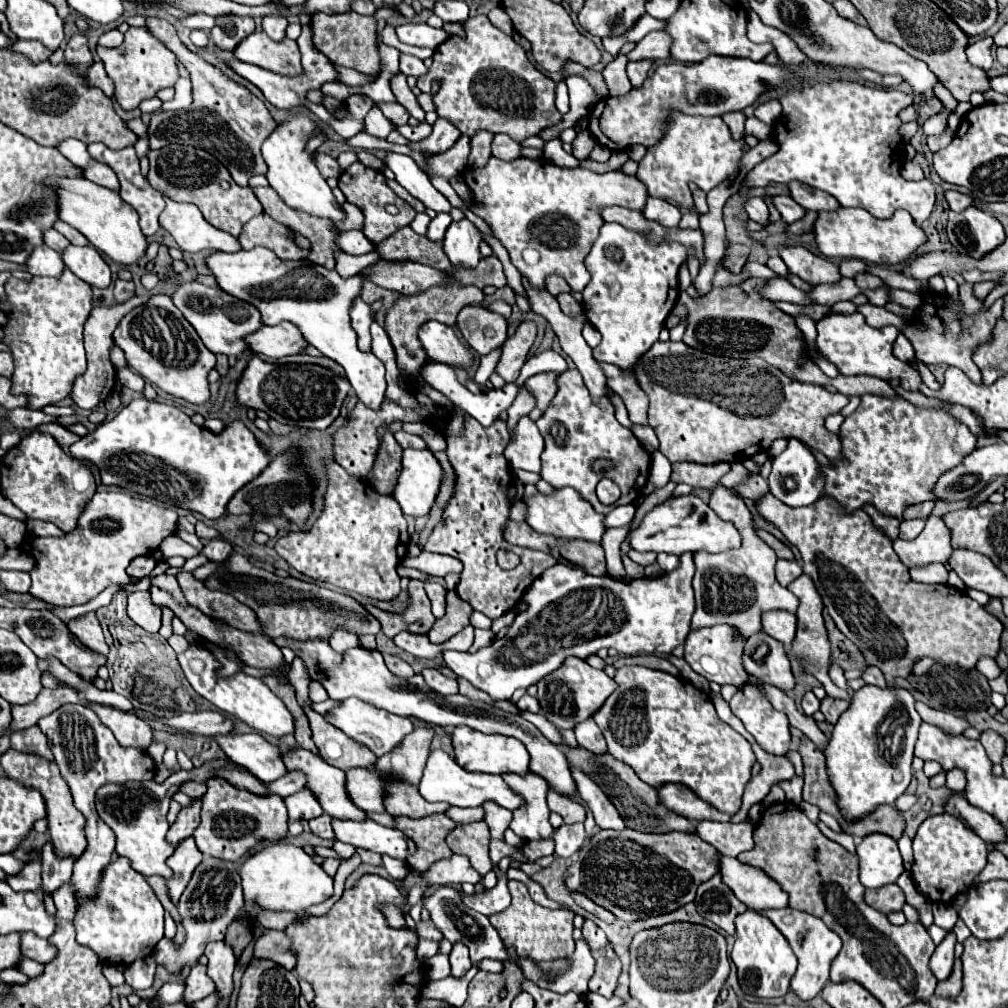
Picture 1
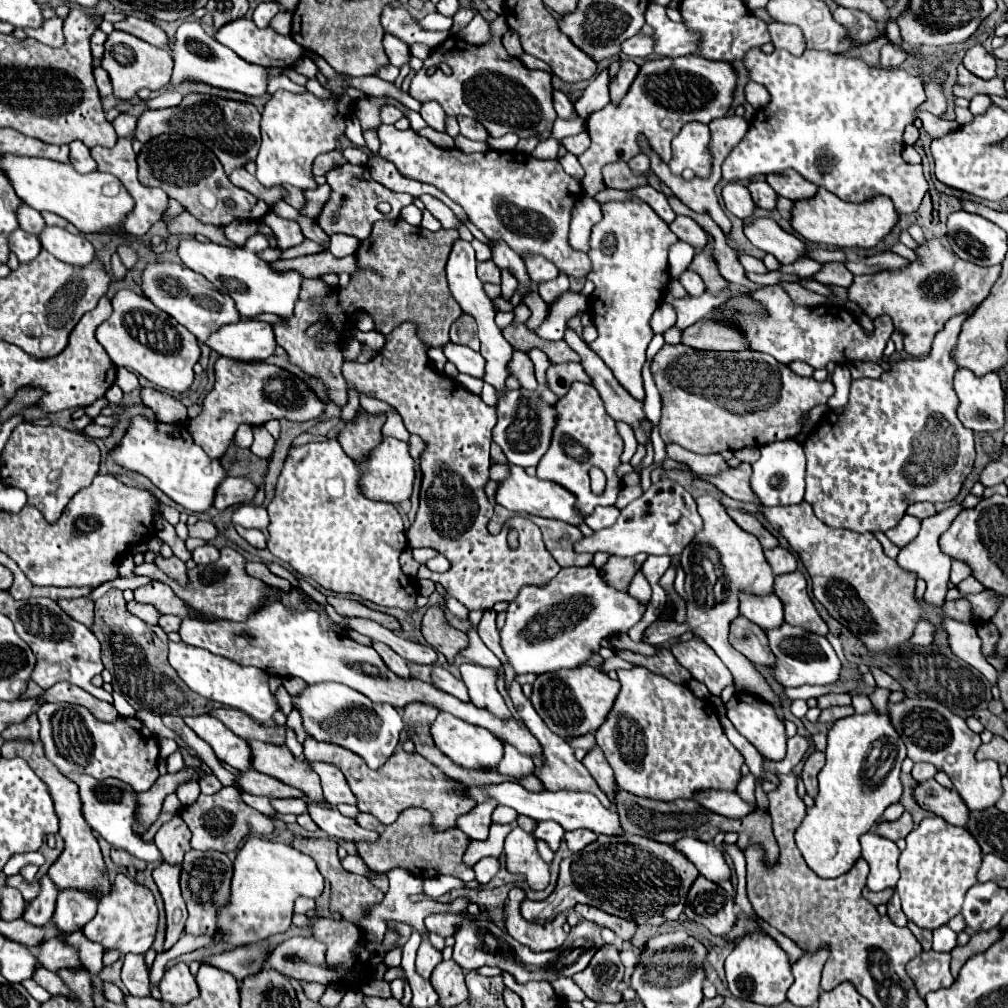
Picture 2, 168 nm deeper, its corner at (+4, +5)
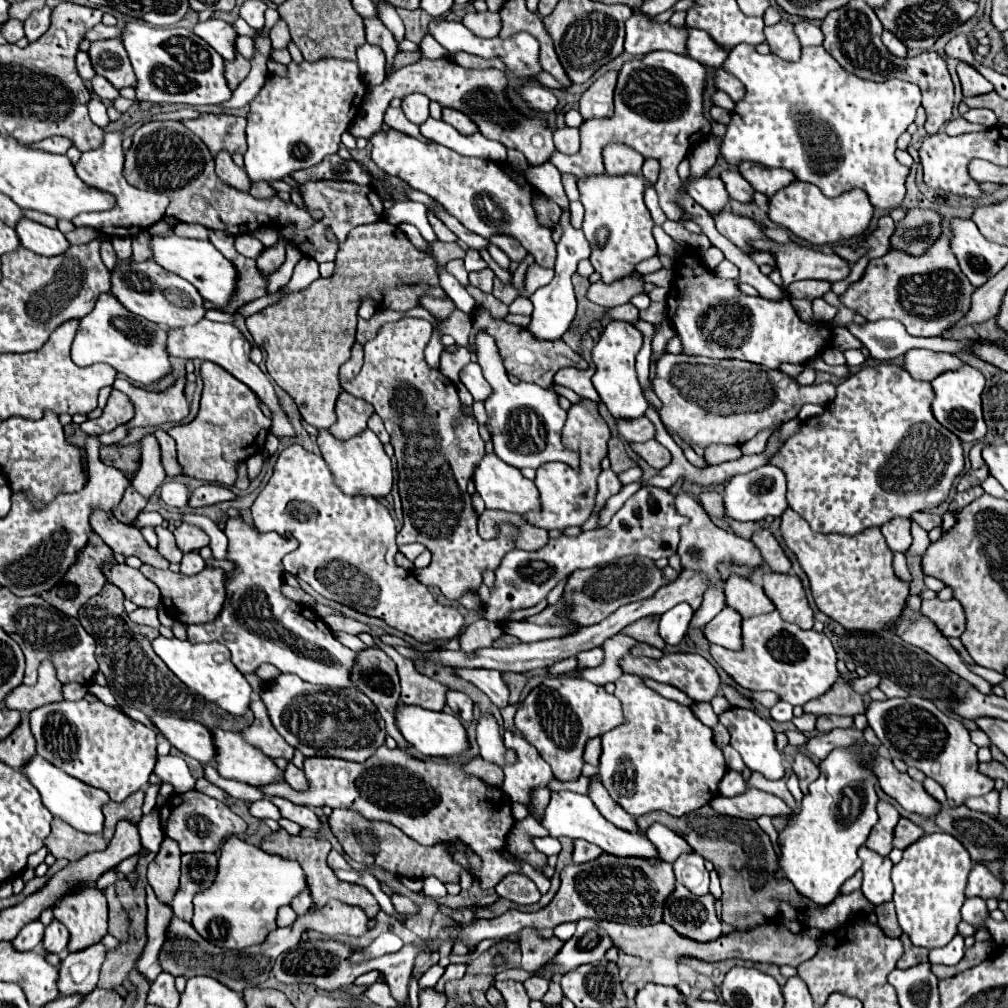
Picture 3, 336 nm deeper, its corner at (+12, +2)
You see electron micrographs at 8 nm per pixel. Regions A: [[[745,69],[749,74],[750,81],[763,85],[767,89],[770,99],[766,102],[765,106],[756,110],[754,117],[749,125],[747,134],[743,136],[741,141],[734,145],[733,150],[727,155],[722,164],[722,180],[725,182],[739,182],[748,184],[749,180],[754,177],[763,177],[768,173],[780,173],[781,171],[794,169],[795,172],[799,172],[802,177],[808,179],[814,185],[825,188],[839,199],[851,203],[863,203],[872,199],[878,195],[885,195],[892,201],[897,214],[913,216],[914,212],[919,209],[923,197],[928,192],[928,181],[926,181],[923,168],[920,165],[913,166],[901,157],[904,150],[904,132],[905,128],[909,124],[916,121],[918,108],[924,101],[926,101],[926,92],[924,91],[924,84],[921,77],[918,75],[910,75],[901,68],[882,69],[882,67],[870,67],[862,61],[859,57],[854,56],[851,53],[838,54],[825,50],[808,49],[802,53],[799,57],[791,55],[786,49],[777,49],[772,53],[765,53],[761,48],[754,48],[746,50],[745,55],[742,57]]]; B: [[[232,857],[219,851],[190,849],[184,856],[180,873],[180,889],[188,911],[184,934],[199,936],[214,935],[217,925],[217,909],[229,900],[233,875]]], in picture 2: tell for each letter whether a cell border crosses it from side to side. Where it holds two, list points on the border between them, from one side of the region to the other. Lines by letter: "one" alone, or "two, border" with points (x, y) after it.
A: one
B: one

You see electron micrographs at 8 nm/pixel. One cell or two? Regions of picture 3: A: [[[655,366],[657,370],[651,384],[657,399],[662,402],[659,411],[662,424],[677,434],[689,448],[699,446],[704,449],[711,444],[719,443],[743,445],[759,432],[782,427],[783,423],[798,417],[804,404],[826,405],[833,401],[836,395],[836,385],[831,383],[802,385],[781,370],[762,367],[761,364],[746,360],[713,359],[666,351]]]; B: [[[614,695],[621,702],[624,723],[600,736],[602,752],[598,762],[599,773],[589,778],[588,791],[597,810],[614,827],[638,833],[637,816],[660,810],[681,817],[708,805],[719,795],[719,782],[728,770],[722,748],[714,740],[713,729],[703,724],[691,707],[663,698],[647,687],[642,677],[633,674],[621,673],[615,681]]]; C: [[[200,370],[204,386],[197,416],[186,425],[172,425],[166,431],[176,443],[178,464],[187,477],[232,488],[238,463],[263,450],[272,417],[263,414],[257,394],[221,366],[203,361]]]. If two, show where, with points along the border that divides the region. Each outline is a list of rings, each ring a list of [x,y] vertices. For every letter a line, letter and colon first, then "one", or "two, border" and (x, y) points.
A: one
B: two, border (598, 774), (601, 783), (608, 793), (634, 817)
C: one

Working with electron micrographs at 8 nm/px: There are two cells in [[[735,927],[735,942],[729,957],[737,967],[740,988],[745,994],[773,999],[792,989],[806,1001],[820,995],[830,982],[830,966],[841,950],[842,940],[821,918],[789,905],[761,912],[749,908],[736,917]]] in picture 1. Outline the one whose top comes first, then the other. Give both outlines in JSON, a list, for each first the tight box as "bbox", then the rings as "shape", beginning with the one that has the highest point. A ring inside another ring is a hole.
[{"bbox":[761,905,841,1001],"shape":[[[789,905],[785,908],[768,909],[761,912],[785,936],[786,942],[789,943],[791,951],[797,958],[797,967],[790,981],[790,989],[804,1001],[820,995],[822,988],[830,982],[830,966],[832,960],[836,958],[837,953],[841,950],[841,937],[830,930],[821,918],[796,908],[790,908]]]},{"bbox":[729,908,797,999],"shape":[[[752,908],[736,917],[735,927],[735,942],[729,957],[737,967],[742,991],[760,999],[784,996],[790,989],[790,981],[797,967],[797,958],[785,936],[762,912]]]}]

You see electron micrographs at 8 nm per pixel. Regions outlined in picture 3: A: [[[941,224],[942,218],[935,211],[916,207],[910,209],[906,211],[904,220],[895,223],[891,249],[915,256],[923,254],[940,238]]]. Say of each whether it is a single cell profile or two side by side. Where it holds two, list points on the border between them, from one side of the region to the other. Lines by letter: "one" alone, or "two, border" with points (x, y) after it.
A: one

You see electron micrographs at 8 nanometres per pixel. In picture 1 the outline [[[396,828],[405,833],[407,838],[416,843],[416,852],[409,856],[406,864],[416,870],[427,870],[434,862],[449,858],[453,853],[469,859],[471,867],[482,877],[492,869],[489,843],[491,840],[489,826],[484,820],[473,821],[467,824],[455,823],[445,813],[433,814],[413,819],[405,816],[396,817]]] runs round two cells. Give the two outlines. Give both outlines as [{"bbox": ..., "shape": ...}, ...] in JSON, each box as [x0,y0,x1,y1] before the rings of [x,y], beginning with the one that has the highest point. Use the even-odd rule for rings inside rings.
[{"bbox":[396,813,456,871],"shape":[[[445,813],[417,819],[396,817],[396,828],[416,843],[416,852],[409,856],[406,862],[408,867],[424,871],[434,862],[452,856],[453,852],[446,844],[446,836],[454,826],[456,826],[455,821],[448,818]]]},{"bbox":[446,820,492,877],"shape":[[[484,820],[456,823],[446,836],[446,844],[450,846],[450,850],[468,858],[471,867],[482,877],[492,869],[490,840],[490,829]]]}]

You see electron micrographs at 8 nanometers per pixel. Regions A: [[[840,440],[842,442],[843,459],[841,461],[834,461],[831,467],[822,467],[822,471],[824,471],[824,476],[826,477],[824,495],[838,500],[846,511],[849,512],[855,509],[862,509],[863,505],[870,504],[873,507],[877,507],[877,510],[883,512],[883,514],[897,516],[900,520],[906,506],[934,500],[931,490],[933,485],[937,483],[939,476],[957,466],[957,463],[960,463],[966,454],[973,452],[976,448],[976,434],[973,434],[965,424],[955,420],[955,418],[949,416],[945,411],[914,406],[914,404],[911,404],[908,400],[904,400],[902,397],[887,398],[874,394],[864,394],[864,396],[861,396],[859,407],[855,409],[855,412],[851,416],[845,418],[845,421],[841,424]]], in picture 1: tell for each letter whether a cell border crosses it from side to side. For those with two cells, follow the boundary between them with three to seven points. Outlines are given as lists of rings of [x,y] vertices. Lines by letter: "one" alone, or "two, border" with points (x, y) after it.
A: one

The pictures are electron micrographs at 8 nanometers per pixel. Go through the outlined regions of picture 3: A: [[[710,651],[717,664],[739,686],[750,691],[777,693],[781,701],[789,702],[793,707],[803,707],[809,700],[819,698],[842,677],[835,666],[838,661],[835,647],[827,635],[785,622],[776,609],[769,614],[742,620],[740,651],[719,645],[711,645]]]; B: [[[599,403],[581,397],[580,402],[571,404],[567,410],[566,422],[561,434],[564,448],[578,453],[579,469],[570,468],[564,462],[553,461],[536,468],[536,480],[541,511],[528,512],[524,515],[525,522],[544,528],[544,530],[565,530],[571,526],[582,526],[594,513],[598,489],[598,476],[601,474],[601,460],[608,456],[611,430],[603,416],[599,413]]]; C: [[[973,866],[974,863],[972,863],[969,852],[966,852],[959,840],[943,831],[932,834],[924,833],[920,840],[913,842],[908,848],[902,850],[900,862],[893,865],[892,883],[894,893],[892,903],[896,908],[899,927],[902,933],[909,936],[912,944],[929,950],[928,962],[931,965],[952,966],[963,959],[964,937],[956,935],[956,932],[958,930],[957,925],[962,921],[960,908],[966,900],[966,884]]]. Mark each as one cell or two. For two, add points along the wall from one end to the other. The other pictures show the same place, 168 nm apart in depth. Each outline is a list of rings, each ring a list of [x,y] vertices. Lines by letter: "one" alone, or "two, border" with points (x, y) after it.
A: one
B: one
C: two, border (956, 935), (939, 947), (933, 947), (929, 950)

